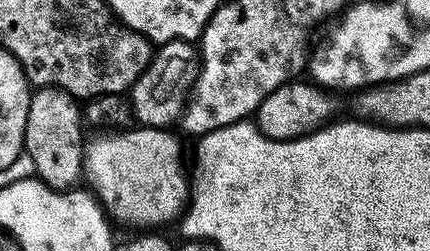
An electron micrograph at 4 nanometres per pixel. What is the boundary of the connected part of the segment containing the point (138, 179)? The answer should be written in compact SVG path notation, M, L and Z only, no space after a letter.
M136 125L136 126L133 126L133 128L134 128L133 131L122 131L126 129L112 129L112 132L110 132L109 135L100 135L97 137L97 139L89 138L84 148L84 163L82 166L82 175L85 180L88 178L89 184L87 184L87 186L90 188L92 195L94 195L96 199L98 200L100 206L104 208L109 220L111 220L113 224L121 223L121 225L124 227L140 227L136 229L160 229L160 226L162 226L163 223L168 223L171 221L171 219L173 219L173 221L176 221L181 218L182 212L185 210L186 204L190 198L190 179L189 179L189 176L186 174L186 169L184 173L184 155L182 152L180 152L179 141L176 140L175 137L171 135L173 133L171 130L161 129L158 127L145 127L143 125Z

